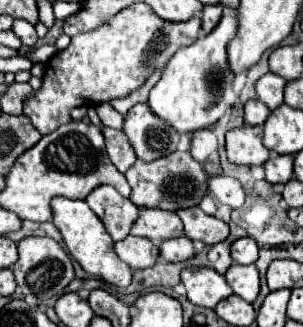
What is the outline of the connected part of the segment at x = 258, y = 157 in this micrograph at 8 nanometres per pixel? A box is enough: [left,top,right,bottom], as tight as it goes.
[226,124,270,164]

